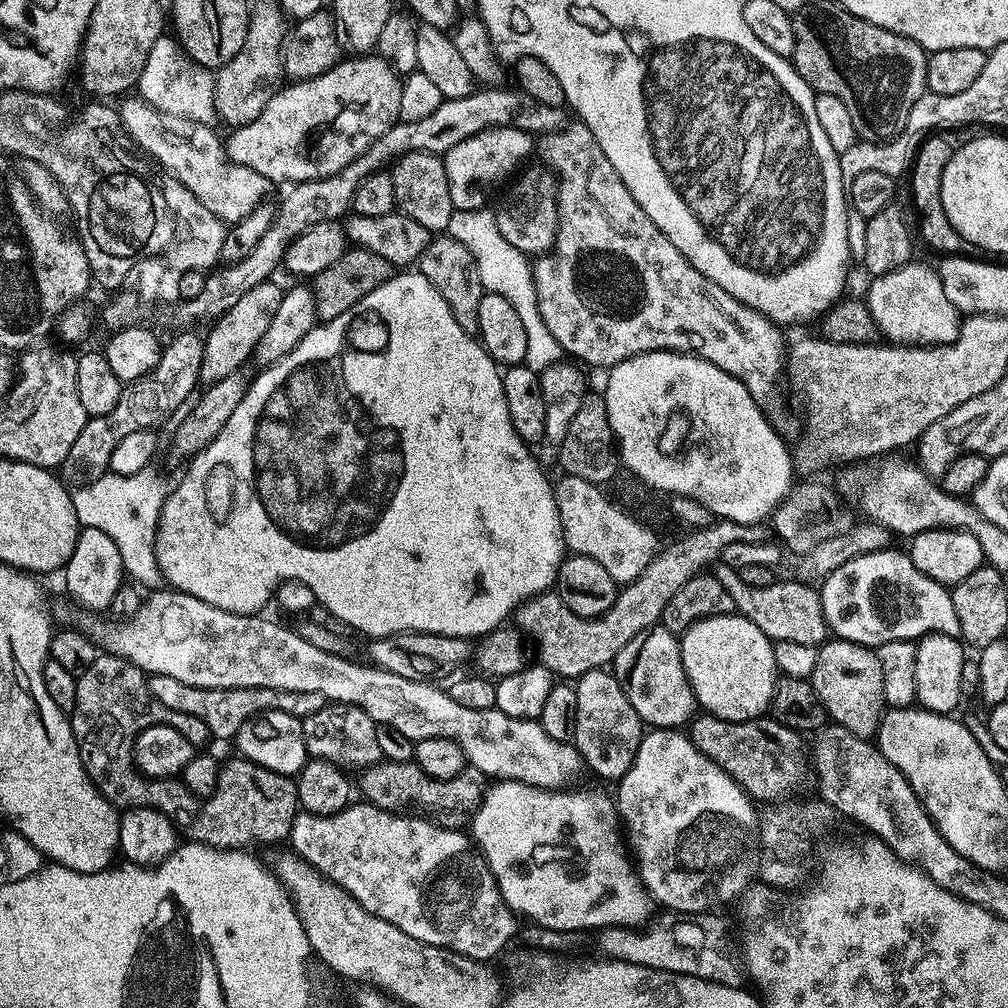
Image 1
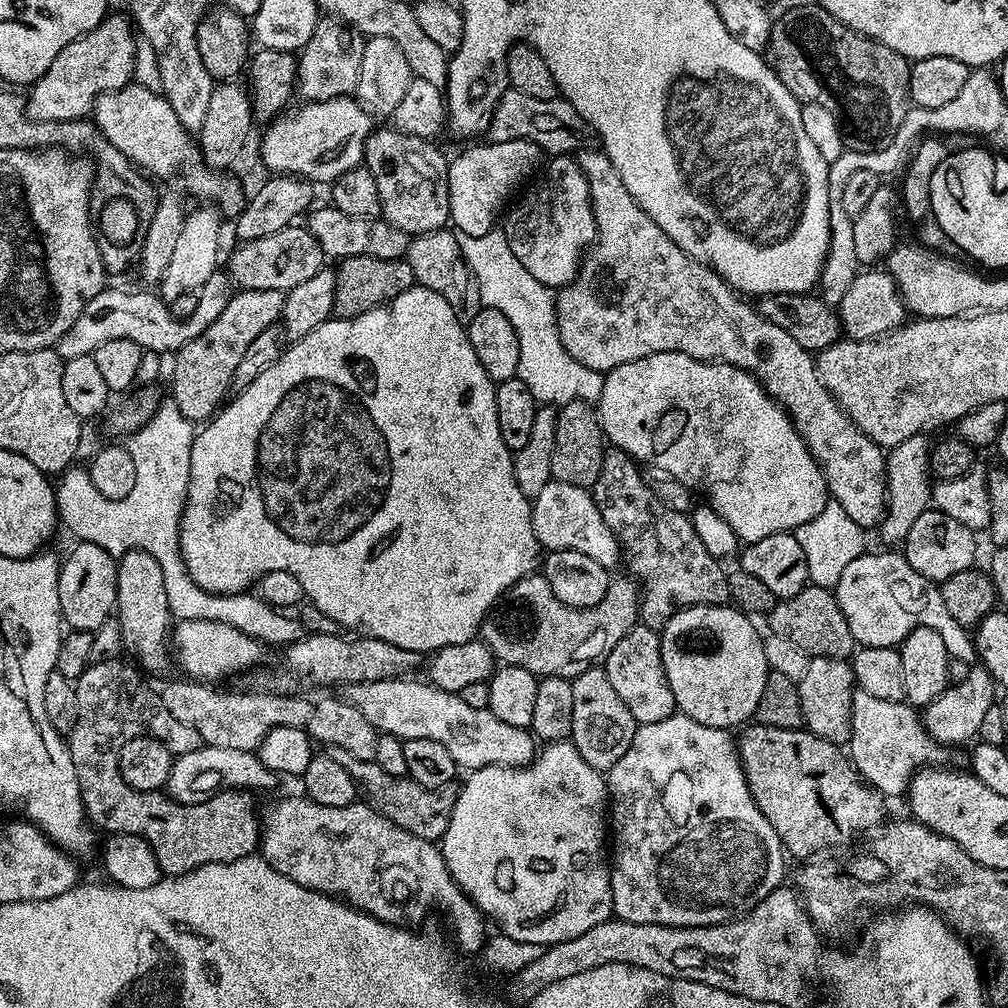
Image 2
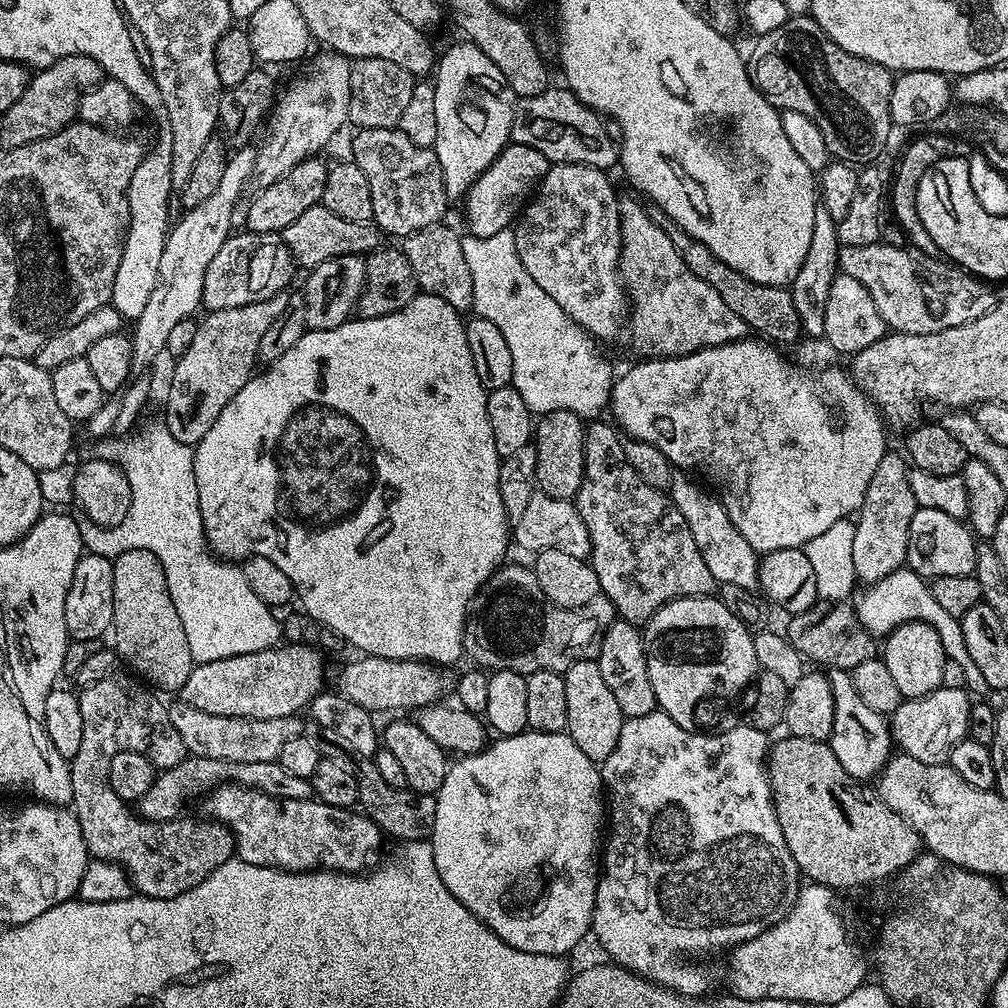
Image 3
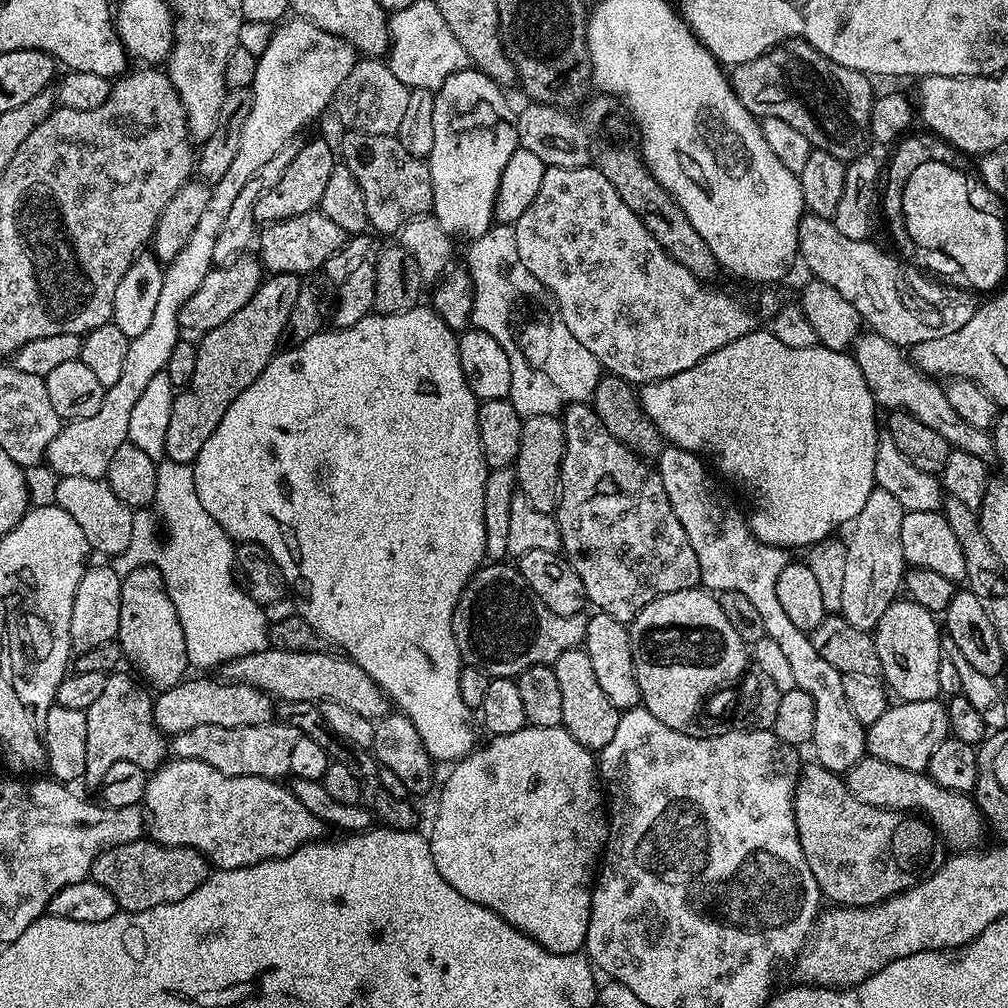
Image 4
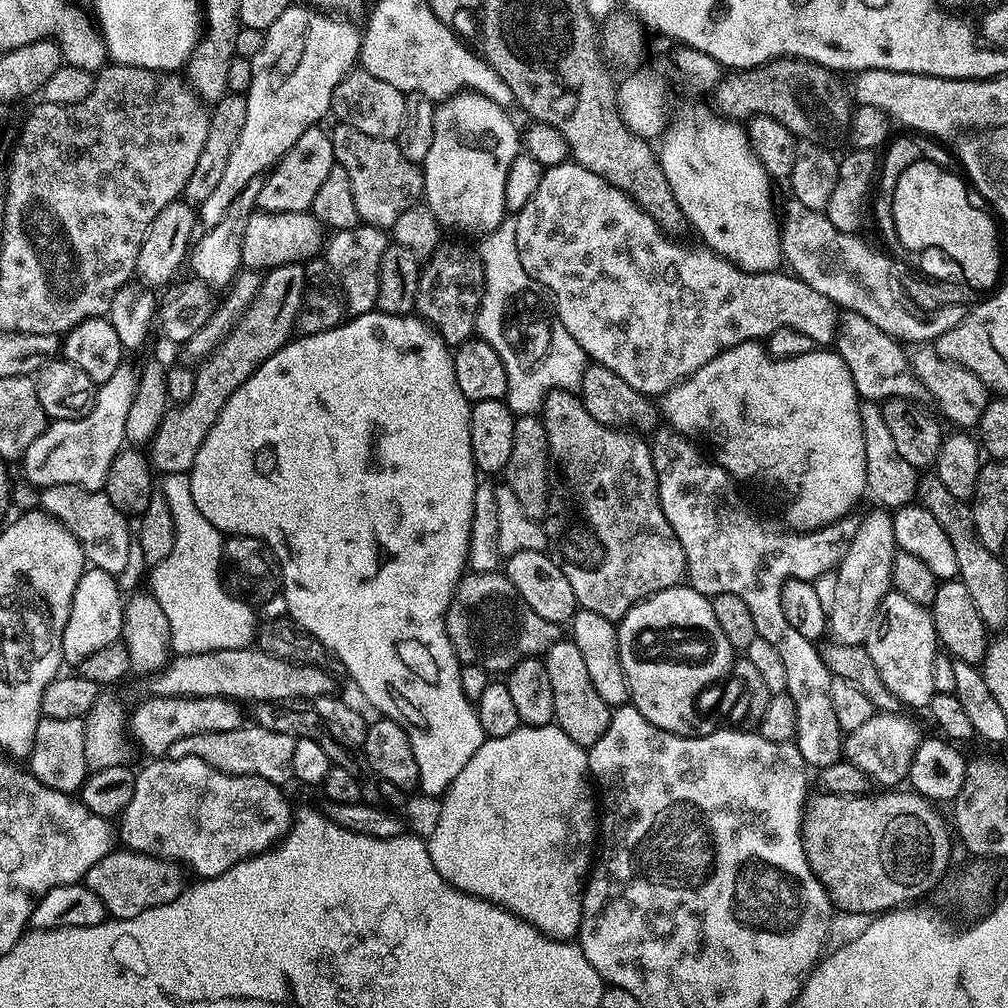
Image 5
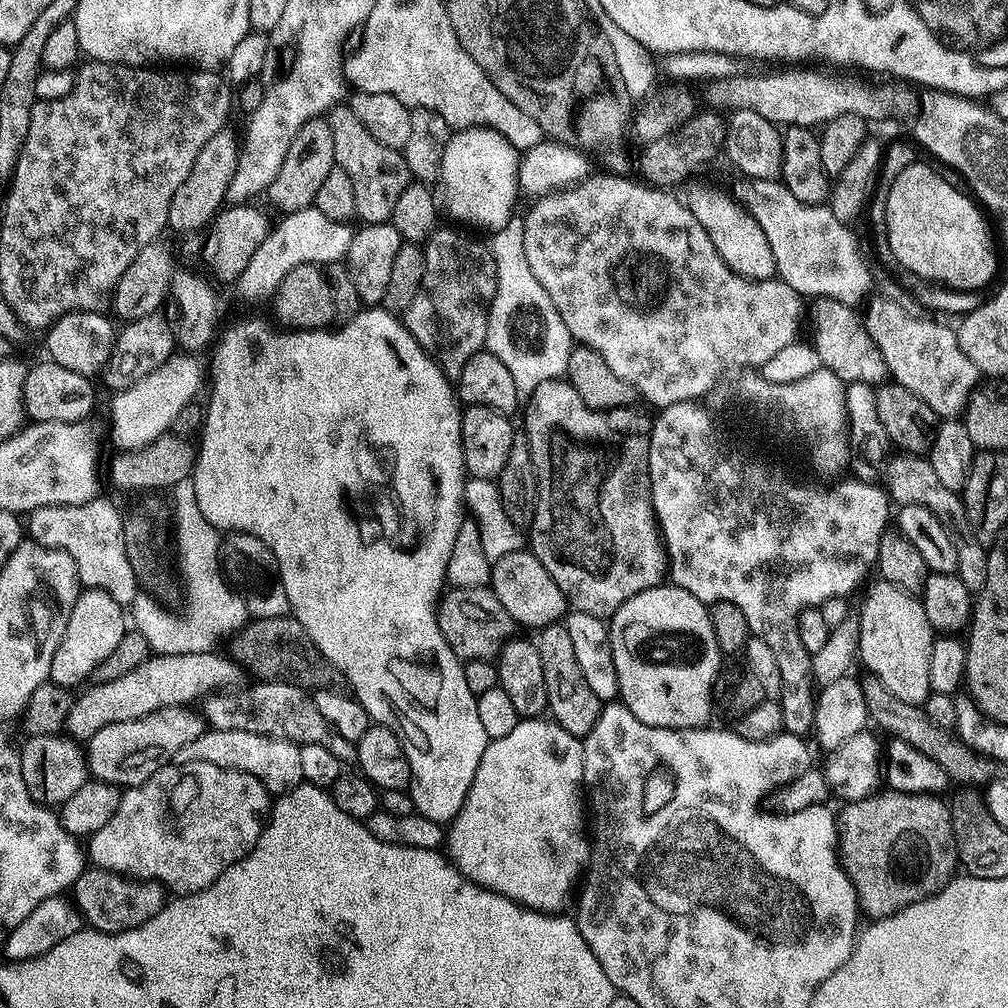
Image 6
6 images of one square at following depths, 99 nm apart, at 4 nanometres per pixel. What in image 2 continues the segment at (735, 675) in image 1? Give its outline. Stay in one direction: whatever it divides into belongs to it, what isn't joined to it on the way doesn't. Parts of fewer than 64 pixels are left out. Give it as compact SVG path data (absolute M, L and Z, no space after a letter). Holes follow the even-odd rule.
M694 606L674 613L659 629L662 666L666 670L666 682L670 682L670 690L674 690L677 709L694 718L694 722L702 722L702 726L736 730L756 715L770 669L761 633L756 633L755 626L748 620L751 619L735 606Z

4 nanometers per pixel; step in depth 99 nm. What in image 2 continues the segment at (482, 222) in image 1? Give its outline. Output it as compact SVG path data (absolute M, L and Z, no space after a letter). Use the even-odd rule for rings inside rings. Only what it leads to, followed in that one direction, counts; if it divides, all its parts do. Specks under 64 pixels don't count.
M493 230L477 236L456 232L456 241L462 250L465 262L468 263L469 270L472 271L478 282L481 305L501 311L509 319L510 326L514 326L514 332L518 334L516 376L522 382L526 382L526 387L530 389L530 394L534 394L537 402L544 406L563 406L575 400L599 401L604 385L604 376L582 366L582 362L575 360L566 350L556 325L556 302L553 289L538 282L538 278L534 278L534 274L530 274L530 270L526 270L526 266L522 266L522 262L518 262L518 258L514 258L514 250L510 250L510 242L506 242L506 234L503 230Z

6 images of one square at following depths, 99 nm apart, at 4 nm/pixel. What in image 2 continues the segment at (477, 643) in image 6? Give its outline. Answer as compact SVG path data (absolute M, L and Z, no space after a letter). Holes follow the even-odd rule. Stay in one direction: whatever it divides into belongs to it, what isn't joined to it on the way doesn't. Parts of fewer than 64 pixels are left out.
M543 574L524 576L496 601L495 608L480 625L479 635L501 665L520 664L537 678L577 676L608 657L610 650L636 627L641 589L635 579L627 579L613 579L602 602L582 609L558 602Z

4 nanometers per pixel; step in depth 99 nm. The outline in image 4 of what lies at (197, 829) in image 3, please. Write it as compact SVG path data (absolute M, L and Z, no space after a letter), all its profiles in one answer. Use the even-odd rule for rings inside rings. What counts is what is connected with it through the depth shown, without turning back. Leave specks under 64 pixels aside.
M120 671L107 675L105 689L86 711L86 757L82 780L92 788L100 786L105 771L110 770L114 762L132 758L136 766L150 774L162 765L168 750L163 733L153 721L151 693L149 695L133 675L130 677ZM141 838L109 846L96 855L90 878L110 894L114 894L117 909L141 912L154 906L173 904L198 890L210 875L207 858L197 848L166 846L151 838Z

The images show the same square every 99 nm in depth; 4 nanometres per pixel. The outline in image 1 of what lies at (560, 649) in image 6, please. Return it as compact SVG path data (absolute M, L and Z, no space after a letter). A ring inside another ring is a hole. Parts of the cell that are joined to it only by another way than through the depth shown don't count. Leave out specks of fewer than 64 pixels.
M595 668L582 674L575 681L578 694L578 722L576 723L576 751L581 761L588 764L604 780L619 781L621 776L630 770L634 758L638 754L640 740L646 728L638 718L634 706L630 706L627 692L616 681L611 671Z

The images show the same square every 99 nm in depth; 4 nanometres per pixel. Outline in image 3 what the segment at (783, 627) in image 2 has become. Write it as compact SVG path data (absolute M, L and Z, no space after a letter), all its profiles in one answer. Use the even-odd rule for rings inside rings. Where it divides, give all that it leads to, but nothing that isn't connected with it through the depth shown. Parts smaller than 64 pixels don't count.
M818 602L810 610L795 613L786 629L788 641L799 650L805 661L814 663L824 670L843 668L851 670L862 666L862 662L873 659L878 652L878 644L871 632L865 630L856 617L851 603Z

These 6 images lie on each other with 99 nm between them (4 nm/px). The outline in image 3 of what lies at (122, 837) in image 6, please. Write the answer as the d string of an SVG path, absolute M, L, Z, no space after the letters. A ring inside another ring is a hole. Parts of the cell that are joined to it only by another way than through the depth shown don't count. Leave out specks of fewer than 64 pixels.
M235 782L213 788L203 797L202 803L204 803L205 817L215 820L217 824L228 825L228 829L232 831L232 836L236 839L235 855L254 866L281 868L284 872L327 870L364 874L381 859L382 831L379 826L368 816L350 808L335 808L315 798L271 796L265 792L259 792L257 788L244 788Z

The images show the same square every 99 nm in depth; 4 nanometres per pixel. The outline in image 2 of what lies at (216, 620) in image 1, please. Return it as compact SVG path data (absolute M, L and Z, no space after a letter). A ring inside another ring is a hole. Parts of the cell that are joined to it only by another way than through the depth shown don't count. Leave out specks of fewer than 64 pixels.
M180 620L171 629L170 644L174 649L174 660L184 667L185 677L201 682L220 682L227 676L248 672L264 660L265 645L250 634L230 626L226 622L213 620ZM416 678L349 684L346 699L366 714L366 722L373 724L377 733L385 732L402 741L430 738L434 742L442 742L464 770L486 766L523 768L536 759L538 744L529 729L501 722L487 708L474 710L474 706L462 702L455 692L446 692L429 682L419 684L412 679Z

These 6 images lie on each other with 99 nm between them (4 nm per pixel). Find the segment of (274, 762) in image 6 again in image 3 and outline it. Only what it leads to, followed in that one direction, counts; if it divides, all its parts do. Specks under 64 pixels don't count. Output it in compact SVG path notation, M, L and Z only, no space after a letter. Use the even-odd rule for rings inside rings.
M183 702L171 705L173 724L182 736L187 751L202 758L218 758L222 762L237 764L238 762L270 762L279 760L282 746L296 736L296 728L304 728L305 721L296 724L299 715L286 718L266 718L251 720L237 716L222 714L206 714L206 710L198 710Z

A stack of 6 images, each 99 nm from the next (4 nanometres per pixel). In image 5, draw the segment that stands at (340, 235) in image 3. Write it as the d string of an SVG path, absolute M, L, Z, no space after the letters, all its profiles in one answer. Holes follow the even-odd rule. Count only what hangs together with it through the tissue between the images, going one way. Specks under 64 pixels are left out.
M257 210L248 217L244 227L240 263L248 270L271 270L283 264L308 262L311 256L316 256L319 252L321 255L325 244L326 229L311 211L274 214Z

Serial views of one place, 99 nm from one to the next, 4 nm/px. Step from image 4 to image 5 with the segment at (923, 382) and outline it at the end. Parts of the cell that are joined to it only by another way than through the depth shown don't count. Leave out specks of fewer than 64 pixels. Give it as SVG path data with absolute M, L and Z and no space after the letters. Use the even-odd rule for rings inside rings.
M841 311L836 321L836 337L834 339L834 351L842 362L846 364L846 370L850 372L850 378L854 378L856 393L861 401L874 400L883 402L895 396L907 396L920 398L925 395L925 390L912 373L912 367L906 352L895 336L886 334L870 322L870 318L862 318L857 312Z

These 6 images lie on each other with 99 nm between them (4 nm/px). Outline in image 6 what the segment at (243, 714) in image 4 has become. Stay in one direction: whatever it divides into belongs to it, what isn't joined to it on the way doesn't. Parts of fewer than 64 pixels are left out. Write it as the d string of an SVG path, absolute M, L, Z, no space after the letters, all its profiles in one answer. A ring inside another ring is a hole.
M195 707L163 708L130 722L110 722L86 742L88 771L95 779L115 784L121 789L133 788L171 761L182 746L194 742L206 730L206 721Z

